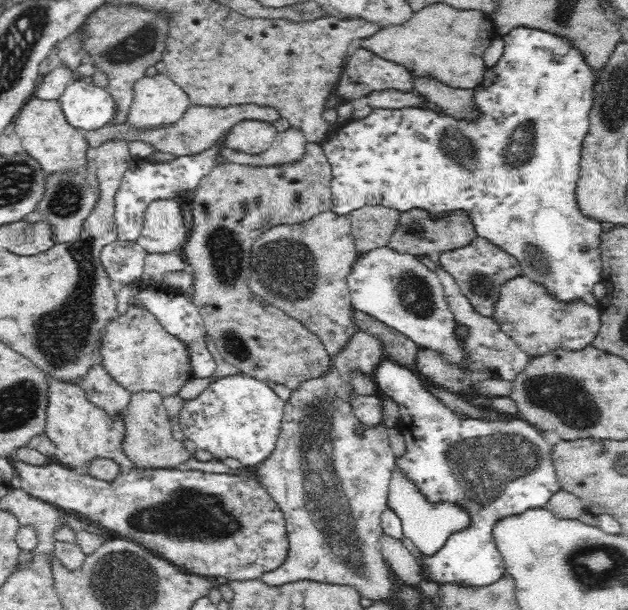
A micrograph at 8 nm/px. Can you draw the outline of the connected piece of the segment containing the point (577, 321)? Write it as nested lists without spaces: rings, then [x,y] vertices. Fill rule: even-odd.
[[[523,275],[504,282],[499,295],[492,304],[490,319],[505,334],[518,344],[518,347],[531,358],[559,349],[581,350],[591,345],[600,329],[600,311],[596,305],[576,303],[565,307],[555,303],[541,289]]]

